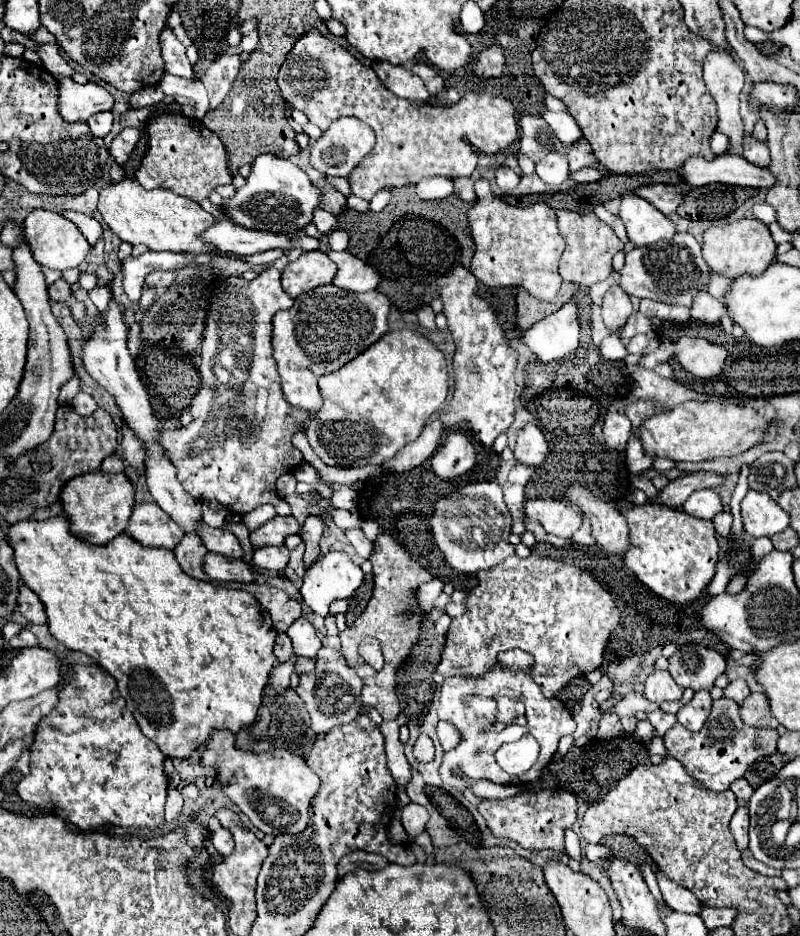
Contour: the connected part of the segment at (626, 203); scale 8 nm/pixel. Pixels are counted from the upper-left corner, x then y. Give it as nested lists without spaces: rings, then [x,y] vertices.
[[[633,193],[623,195],[619,217],[623,219],[627,237],[635,243],[635,247],[647,247],[657,241],[669,241],[669,237],[677,233],[675,223],[669,217],[665,217],[649,201]]]

